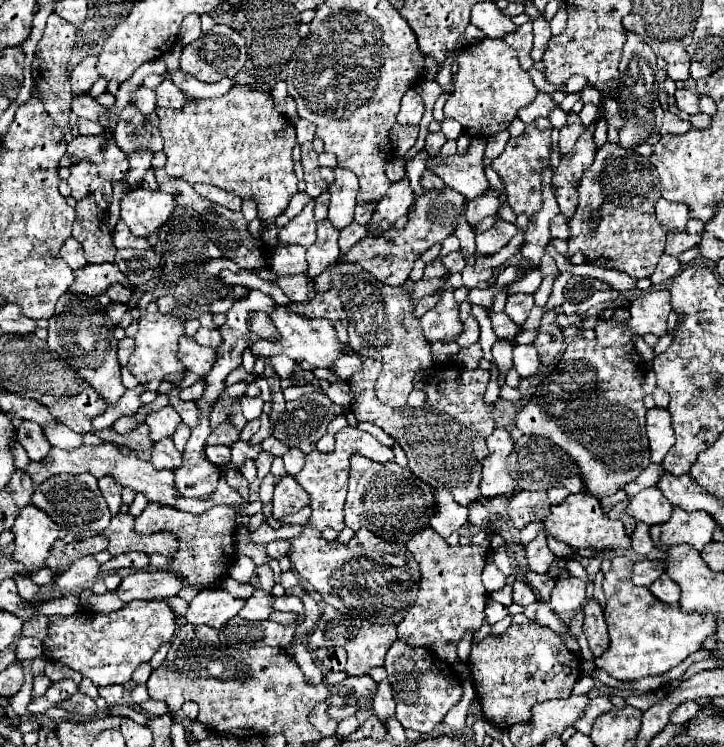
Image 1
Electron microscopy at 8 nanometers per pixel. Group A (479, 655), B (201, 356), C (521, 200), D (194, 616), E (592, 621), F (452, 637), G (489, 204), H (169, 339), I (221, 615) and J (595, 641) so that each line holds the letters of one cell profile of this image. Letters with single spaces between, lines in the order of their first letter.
A
B
C
D I
E J
F
G
H

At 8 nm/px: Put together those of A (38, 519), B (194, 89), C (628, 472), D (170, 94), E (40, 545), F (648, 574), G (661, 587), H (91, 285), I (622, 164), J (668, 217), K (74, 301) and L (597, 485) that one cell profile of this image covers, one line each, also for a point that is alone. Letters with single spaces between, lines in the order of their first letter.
A E
B
C L
D
F
G
H
I
J
K

